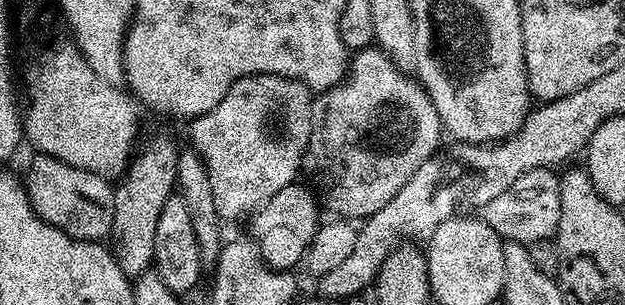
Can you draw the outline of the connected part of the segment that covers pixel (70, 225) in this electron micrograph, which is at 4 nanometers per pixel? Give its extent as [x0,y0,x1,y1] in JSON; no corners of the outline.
[24,155,114,242]

